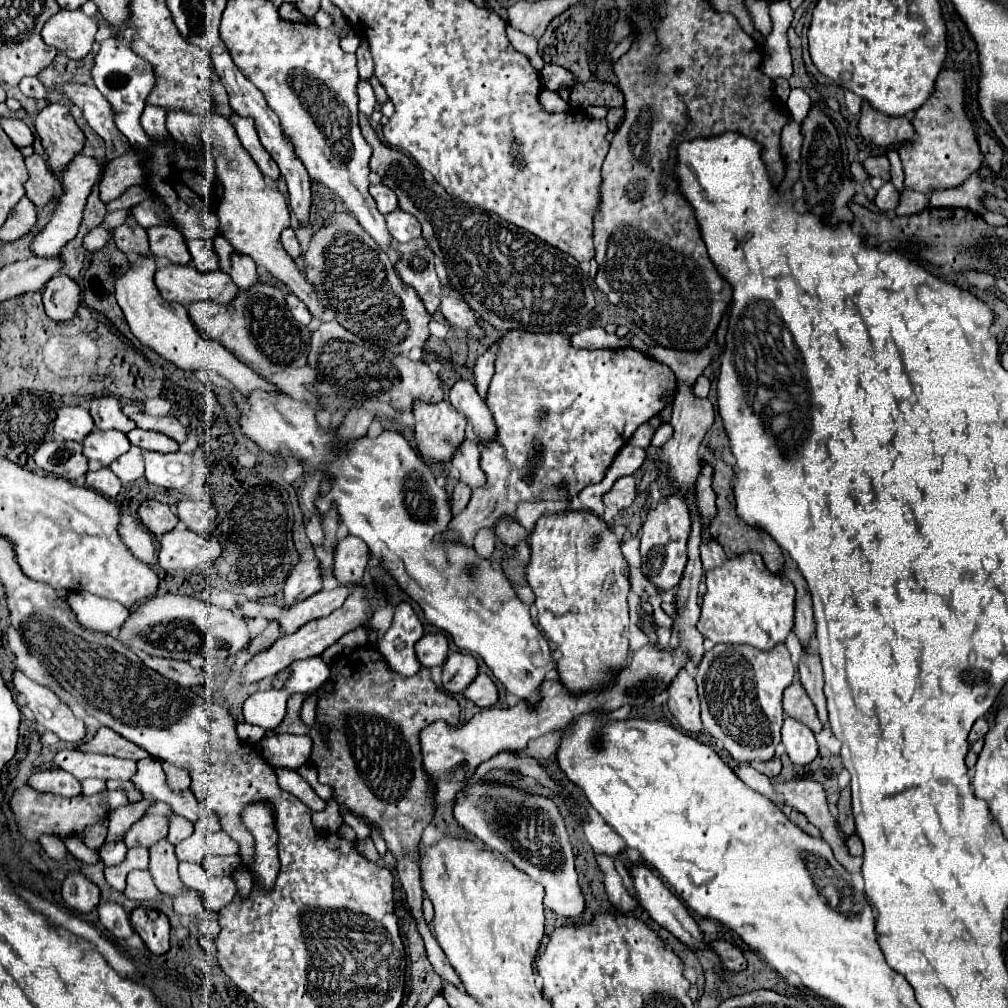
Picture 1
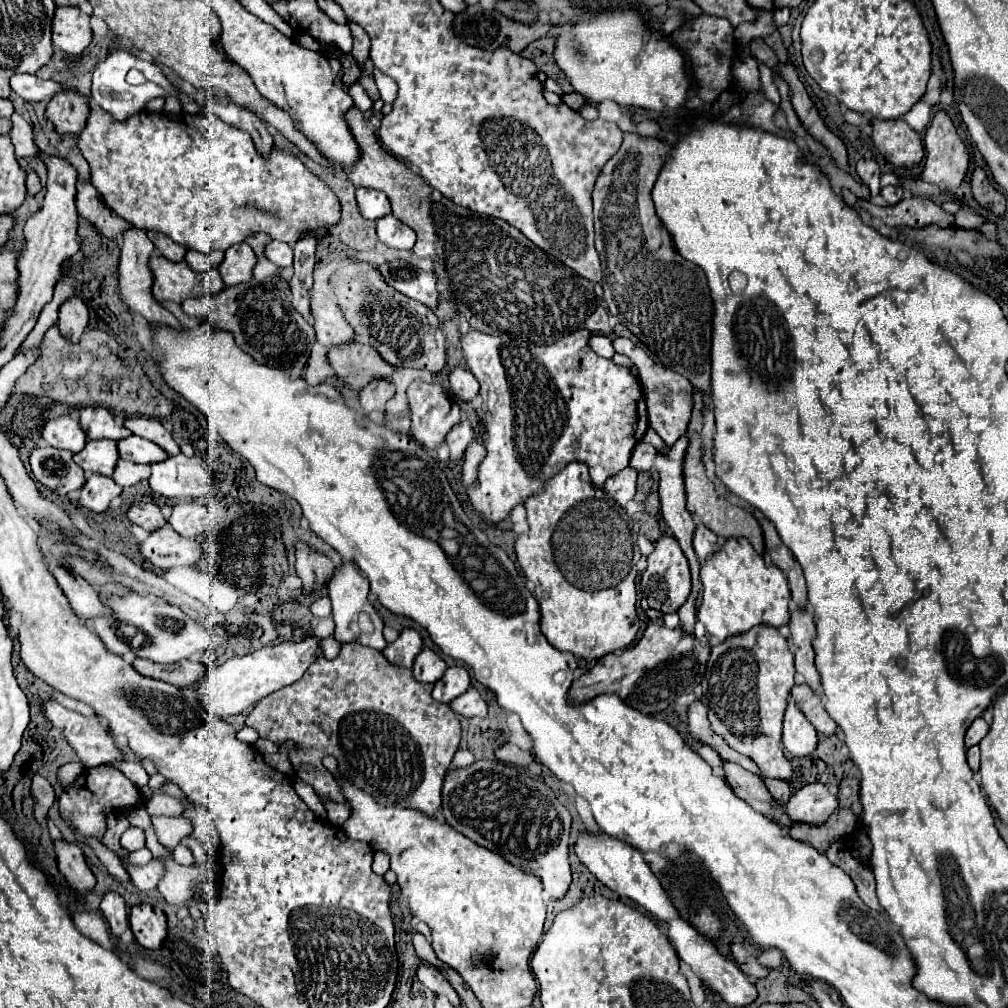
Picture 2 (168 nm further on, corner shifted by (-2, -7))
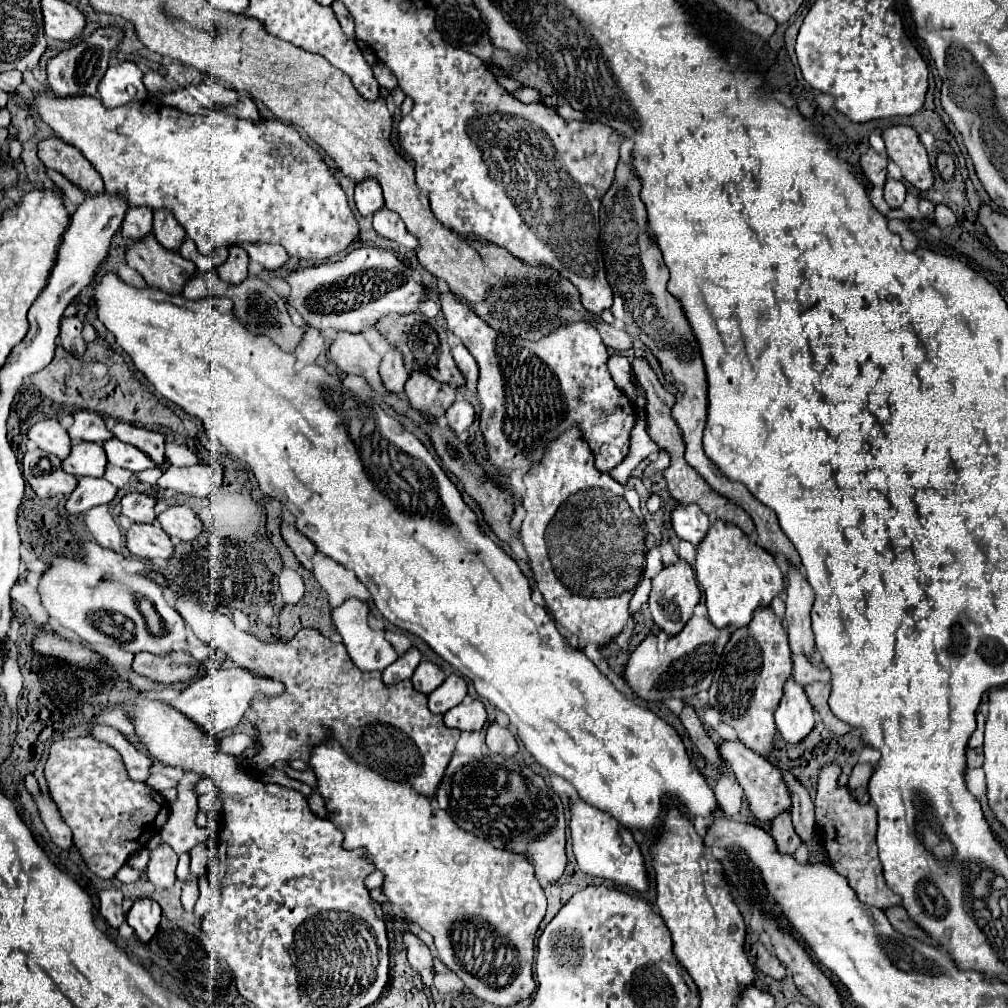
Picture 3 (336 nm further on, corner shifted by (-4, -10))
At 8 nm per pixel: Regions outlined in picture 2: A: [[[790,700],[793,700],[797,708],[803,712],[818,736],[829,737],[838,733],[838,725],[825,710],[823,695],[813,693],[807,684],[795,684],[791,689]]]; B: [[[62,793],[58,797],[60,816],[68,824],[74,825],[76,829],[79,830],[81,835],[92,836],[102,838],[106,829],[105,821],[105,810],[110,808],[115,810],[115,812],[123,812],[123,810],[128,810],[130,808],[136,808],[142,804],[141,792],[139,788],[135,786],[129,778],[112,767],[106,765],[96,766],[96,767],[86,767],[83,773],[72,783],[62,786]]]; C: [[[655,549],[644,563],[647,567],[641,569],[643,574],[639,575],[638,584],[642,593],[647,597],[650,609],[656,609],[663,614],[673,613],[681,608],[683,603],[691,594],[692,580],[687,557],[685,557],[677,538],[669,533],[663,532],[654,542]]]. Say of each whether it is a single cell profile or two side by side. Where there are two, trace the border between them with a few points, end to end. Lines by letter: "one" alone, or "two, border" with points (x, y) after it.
A: one
B: one
C: one

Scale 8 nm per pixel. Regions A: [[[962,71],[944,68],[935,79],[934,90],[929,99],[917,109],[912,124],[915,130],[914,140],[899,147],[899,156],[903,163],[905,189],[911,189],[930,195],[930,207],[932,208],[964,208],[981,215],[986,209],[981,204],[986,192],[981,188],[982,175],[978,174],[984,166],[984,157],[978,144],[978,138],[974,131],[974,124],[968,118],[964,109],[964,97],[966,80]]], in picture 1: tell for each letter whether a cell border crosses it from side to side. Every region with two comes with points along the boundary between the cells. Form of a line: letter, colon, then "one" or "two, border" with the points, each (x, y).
A: two, border (977, 174), (974, 173), (968, 176), (959, 185), (935, 190), (929, 194)

